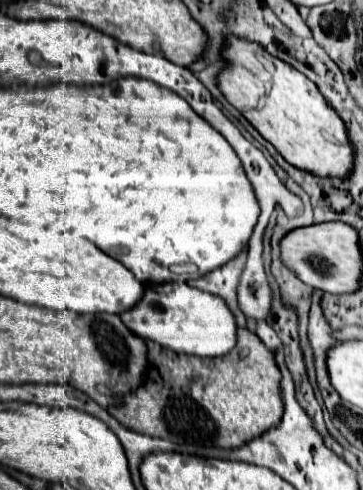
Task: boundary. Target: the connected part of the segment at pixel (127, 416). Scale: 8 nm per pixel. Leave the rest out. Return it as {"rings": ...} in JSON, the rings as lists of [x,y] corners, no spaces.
{"rings":[[[238,329],[238,345],[228,355],[216,359],[172,353],[170,349],[160,347],[154,341],[146,341],[146,345],[148,345],[148,363],[150,363],[146,385],[132,391],[130,395],[124,395],[122,399],[124,403],[120,403],[120,407],[108,409],[124,427],[142,435],[168,439],[180,445],[188,443],[188,445],[236,449],[280,423],[284,415],[284,403],[280,391],[282,373],[274,361],[274,355],[248,329]]]}

